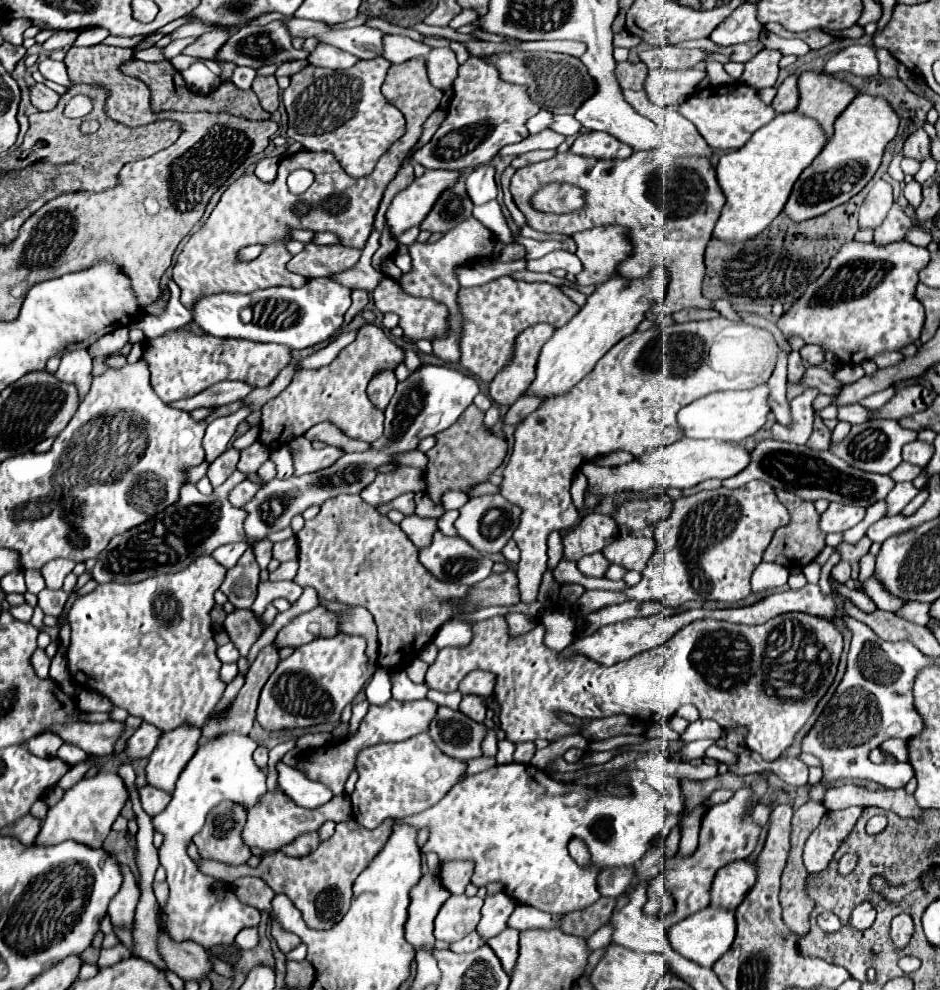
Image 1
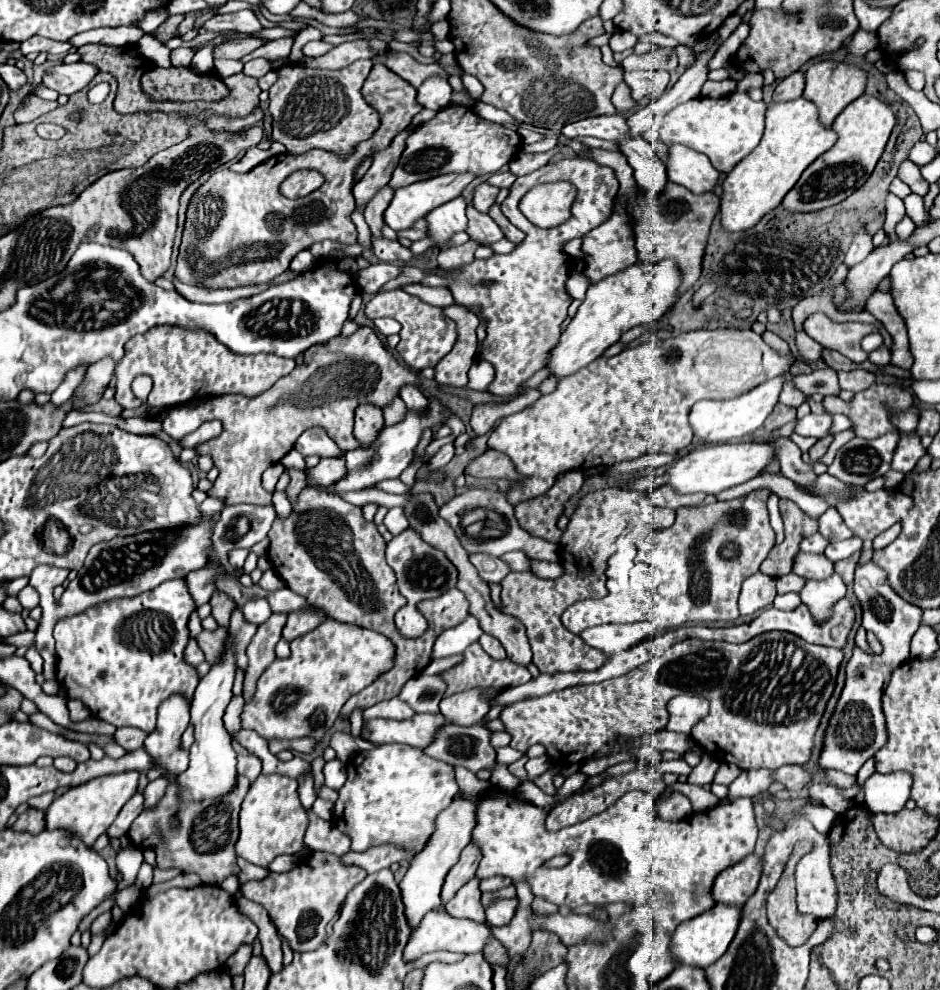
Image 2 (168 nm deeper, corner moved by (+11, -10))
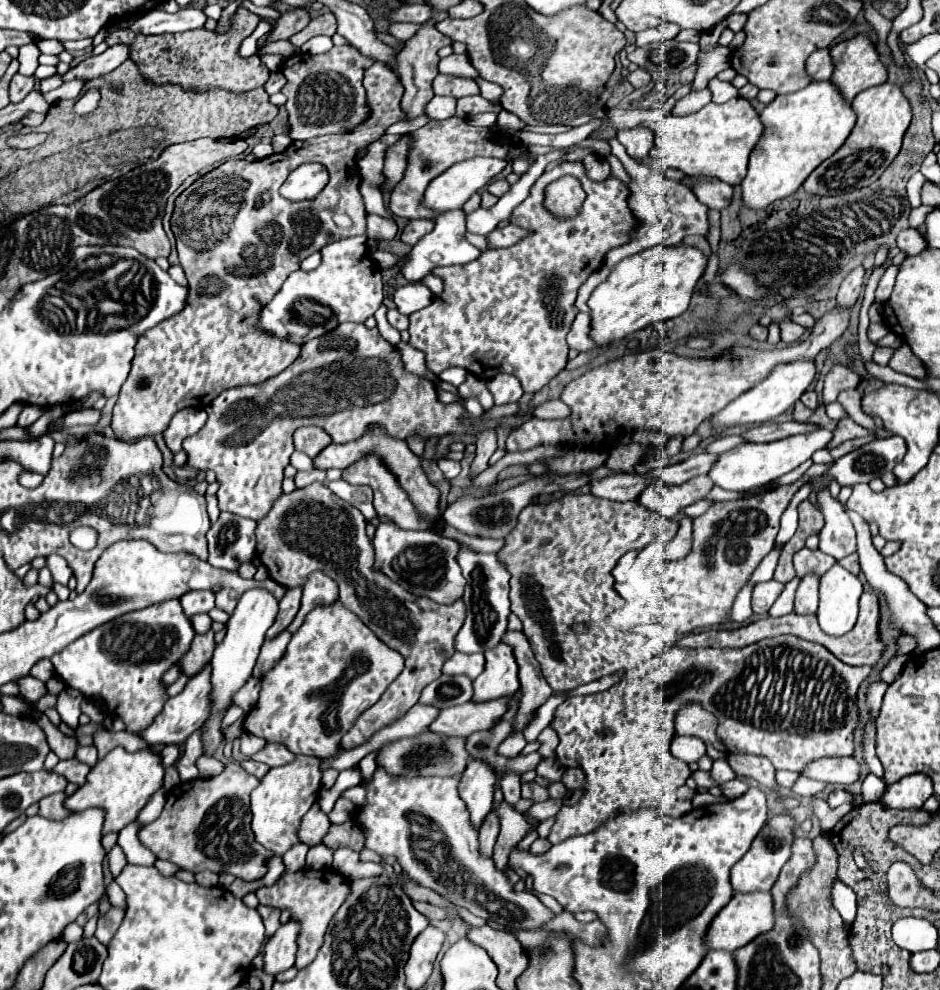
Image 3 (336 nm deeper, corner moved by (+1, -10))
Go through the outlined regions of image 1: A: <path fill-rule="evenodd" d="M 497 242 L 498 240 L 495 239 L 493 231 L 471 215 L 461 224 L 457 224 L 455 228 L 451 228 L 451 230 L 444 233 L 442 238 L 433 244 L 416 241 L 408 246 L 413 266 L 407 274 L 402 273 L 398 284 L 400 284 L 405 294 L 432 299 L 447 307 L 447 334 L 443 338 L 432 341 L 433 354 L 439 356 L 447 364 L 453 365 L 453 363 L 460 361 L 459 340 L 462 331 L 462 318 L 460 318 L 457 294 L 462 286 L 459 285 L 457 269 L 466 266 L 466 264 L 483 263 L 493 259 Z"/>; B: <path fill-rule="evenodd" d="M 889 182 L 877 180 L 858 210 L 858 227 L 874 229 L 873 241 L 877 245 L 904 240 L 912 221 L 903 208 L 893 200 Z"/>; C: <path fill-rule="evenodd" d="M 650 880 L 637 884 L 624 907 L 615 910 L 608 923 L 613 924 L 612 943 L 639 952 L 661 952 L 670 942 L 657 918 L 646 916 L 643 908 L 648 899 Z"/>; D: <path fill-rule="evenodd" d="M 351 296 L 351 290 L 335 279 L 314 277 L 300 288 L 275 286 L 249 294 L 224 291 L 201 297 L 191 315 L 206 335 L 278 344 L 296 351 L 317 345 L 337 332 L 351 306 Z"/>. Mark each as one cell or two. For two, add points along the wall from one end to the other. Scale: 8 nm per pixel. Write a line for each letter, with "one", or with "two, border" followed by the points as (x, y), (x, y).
A: one
B: two, border (894, 201), (888, 209), (887, 215), (874, 229)
C: one
D: one

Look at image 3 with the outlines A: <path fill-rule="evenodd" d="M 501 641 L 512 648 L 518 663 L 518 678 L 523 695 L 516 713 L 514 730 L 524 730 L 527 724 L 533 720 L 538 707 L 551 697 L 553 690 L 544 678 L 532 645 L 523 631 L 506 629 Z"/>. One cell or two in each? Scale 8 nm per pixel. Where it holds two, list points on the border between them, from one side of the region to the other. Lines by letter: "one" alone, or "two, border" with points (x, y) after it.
A: one

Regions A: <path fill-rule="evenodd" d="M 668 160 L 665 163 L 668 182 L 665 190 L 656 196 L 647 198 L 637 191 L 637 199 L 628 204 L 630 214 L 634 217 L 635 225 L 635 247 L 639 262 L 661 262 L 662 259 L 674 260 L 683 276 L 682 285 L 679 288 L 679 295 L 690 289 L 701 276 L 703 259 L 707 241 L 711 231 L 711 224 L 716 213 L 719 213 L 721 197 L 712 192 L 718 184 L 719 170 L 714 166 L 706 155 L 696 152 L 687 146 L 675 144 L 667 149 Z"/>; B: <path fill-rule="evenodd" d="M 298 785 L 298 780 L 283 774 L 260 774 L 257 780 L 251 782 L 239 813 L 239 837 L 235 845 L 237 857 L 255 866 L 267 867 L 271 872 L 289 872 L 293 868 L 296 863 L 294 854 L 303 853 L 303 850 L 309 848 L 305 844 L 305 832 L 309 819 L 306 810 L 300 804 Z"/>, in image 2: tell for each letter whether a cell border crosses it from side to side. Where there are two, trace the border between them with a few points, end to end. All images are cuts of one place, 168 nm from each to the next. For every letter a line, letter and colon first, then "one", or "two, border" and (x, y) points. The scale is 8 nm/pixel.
A: two, border (668, 181), (684, 185), (697, 194), (707, 191), (711, 192)
B: two, border (293, 855), (280, 854), (267, 867)

